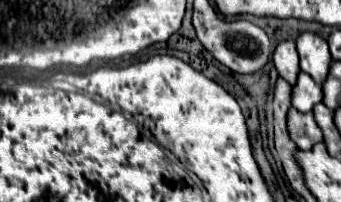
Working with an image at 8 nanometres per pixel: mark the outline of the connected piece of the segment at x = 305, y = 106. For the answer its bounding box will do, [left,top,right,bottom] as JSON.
[292,73,322,113]

